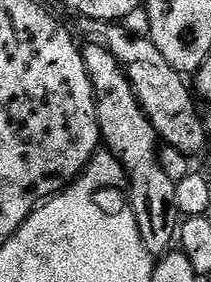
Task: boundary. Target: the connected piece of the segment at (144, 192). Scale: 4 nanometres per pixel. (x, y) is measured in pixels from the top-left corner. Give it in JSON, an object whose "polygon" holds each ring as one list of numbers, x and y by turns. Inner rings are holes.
{"polygon":[[88,44,83,47,83,52,86,72,96,97,100,137,128,173,130,197,142,244,146,244,146,252,150,252,153,259,159,260,173,249,178,238,176,181,168,173,165,163,160,163,160,154,156,149,161,149,161,140,138,102,138,96,134,94,126,72,120,67,120,61,105,46]]}

